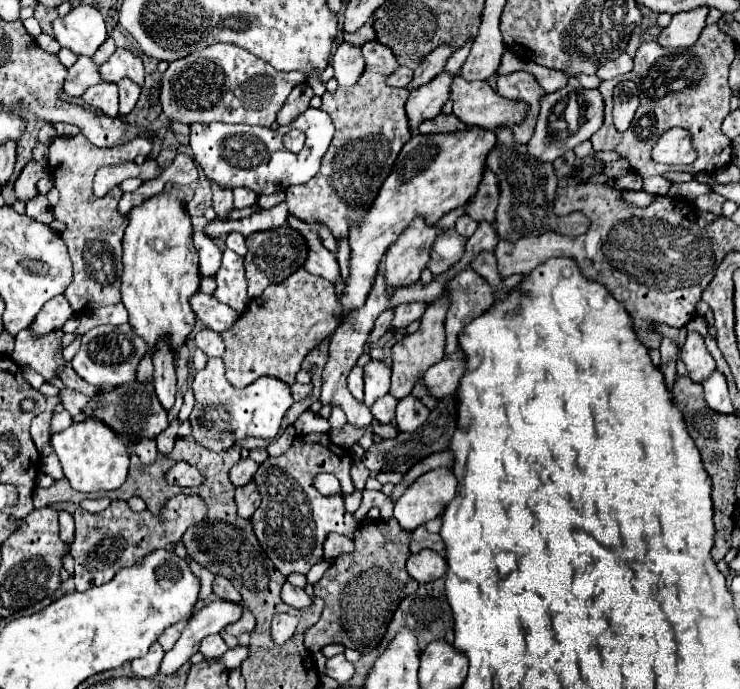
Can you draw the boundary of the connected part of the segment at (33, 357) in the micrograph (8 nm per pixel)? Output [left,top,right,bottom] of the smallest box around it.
[11,329,71,381]

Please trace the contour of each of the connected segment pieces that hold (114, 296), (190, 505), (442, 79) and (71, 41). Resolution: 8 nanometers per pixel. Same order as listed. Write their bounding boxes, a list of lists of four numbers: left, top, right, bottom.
[[49,133,153,313],[71,495,207,591],[405,71,455,131],[53,5,107,55]]

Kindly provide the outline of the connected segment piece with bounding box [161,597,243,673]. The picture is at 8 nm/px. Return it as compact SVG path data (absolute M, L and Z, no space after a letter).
M219 597L213 599L211 603L207 603L203 609L197 611L197 615L193 615L193 619L189 619L189 623L183 629L175 647L165 653L163 663L161 663L161 671L175 673L193 653L197 653L197 647L199 647L203 637L217 635L227 625L239 621L241 611L243 611L241 605L237 605L233 601L219 599Z

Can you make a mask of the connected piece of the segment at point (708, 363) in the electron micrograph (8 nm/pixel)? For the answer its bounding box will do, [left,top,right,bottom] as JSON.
[681,331,715,383]

